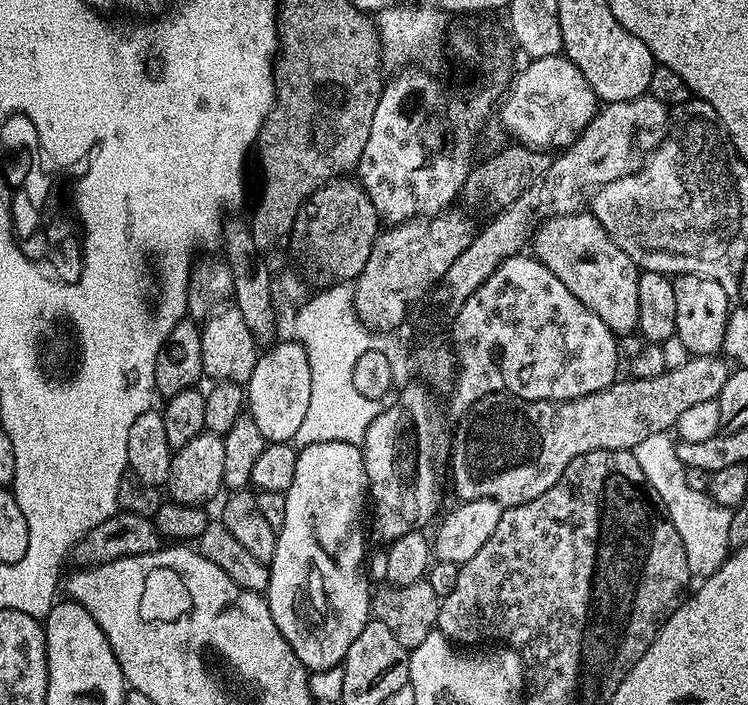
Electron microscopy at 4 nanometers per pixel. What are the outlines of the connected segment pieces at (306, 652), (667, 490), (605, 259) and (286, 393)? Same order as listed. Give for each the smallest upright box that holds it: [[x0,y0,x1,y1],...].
[[266,442,372,673],[634,432,732,578],[530,218,641,336],[246,338,310,444]]

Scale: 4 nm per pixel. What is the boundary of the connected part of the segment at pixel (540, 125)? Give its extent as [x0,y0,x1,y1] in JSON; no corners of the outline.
[498,54,598,150]

